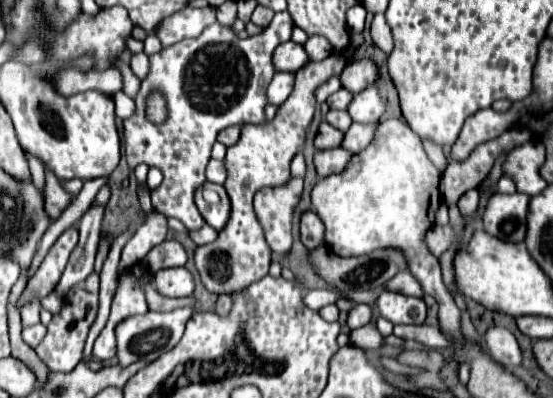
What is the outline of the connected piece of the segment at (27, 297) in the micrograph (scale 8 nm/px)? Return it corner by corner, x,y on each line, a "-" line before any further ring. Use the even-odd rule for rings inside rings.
70,227
61,234
55,245
49,249
49,253
45,255
45,259
39,265
39,269
35,271
35,275
29,279
25,291
21,293
21,297
17,301
17,309
23,309
35,297
43,299
45,295
49,295
55,289
55,285
57,285
57,281
59,281
59,277
61,277
61,273
63,273
63,269
69,261
71,251
75,249
78,239
79,232
74,227

